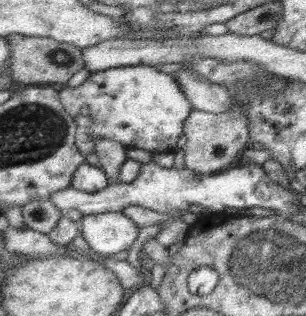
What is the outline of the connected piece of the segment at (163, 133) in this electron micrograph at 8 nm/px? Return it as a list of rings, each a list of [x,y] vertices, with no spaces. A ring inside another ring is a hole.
[[[123,66],[90,72],[76,87],[63,87],[58,91],[61,105],[74,118],[79,109],[87,105],[92,122],[85,130],[93,139],[113,140],[127,148],[141,148],[154,152],[172,151],[177,138],[182,134],[182,121],[192,110],[172,74],[157,70],[154,66]]]

